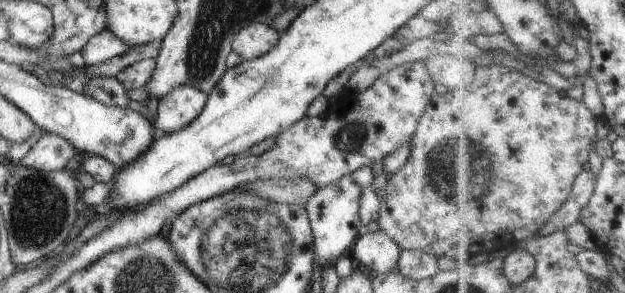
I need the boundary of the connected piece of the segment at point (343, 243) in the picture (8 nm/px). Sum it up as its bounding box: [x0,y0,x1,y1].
[303,175,361,273]

